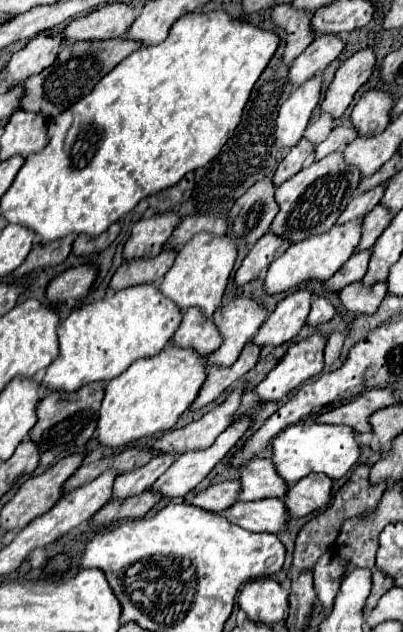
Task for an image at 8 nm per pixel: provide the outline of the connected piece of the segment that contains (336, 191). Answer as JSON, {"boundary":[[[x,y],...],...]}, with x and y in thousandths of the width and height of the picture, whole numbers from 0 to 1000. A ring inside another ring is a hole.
{"boundary":[[[829,239],[804,252],[769,258],[710,290],[685,296],[685,318],[695,324],[695,337],[685,340],[670,369],[685,369],[725,384],[754,381],[784,369],[804,369],[804,362],[819,362],[844,337],[859,331],[888,290],[893,267],[883,267],[878,261],[868,264],[868,258],[854,255],[849,239]]]}

